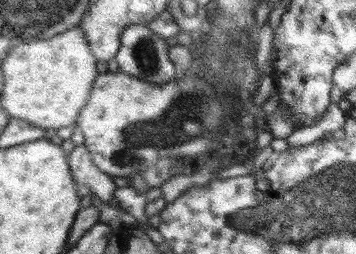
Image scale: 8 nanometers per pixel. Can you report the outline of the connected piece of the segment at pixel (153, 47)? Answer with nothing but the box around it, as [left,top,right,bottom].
[115,24,180,86]

